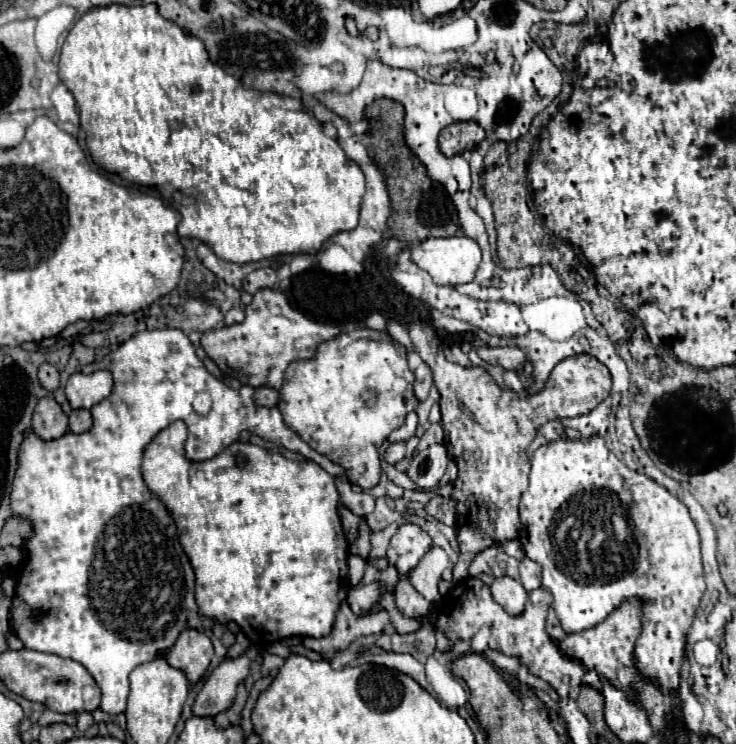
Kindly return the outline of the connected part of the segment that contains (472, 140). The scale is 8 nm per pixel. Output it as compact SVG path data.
M460 121L448 125L440 131L438 145L446 157L460 155L464 151L472 151L484 139L484 129L474 121Z

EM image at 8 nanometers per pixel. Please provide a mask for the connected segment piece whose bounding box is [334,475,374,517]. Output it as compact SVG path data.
M336 475L334 477L336 489L340 493L340 501L358 517L366 517L368 513L374 511L374 499L368 493L356 493L350 487L350 481L346 475Z

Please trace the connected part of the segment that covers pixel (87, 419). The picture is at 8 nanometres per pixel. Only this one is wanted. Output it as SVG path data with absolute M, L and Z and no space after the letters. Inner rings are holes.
M76 409L68 415L68 431L70 433L84 433L92 427L92 415L88 409Z

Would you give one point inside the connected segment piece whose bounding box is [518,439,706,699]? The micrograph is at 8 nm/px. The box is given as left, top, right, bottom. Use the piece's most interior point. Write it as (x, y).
(588, 559)

